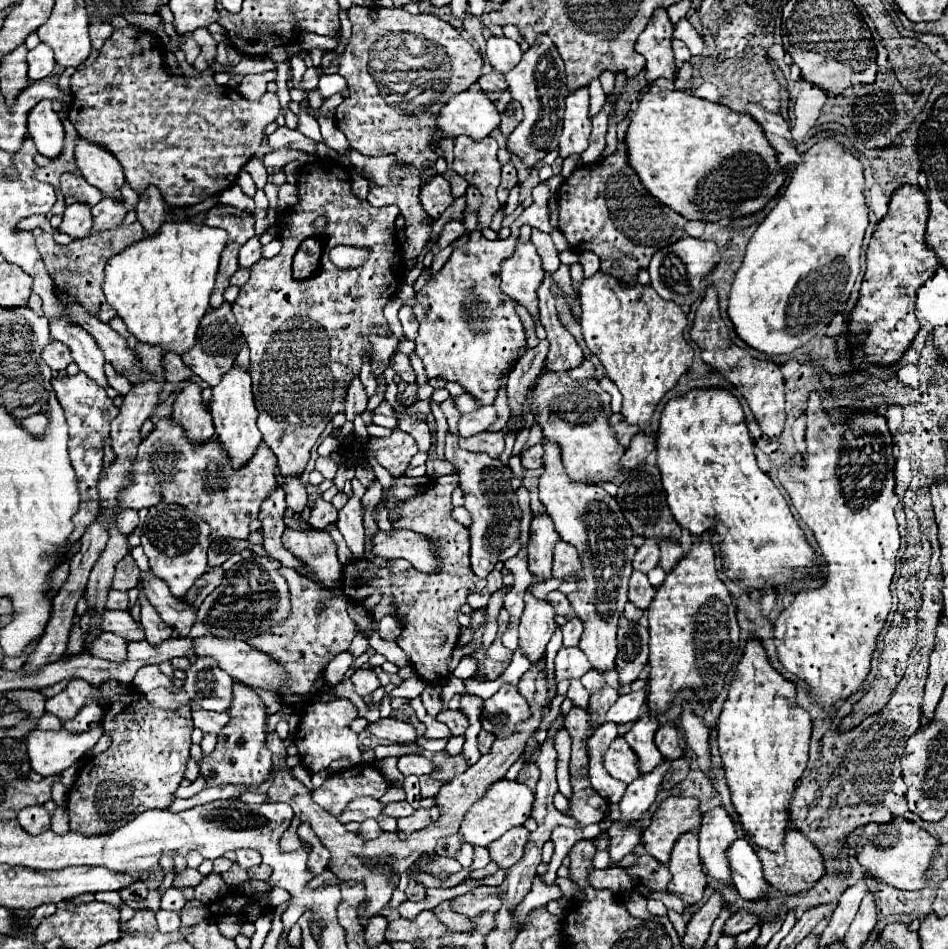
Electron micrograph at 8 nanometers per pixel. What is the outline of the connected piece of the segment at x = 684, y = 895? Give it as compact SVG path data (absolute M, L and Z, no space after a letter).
M685 833L679 837L671 853L669 871L673 875L669 883L669 893L681 897L685 905L699 903L707 887L707 875L703 875L699 863L697 833Z

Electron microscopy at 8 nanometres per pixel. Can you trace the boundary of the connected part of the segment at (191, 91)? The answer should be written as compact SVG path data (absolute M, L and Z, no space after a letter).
M127 27L127 29L115 29L113 35L105 41L105 45L97 51L97 59L91 63L91 65L85 65L85 67L79 67L73 75L71 75L71 93L73 93L73 103L69 107L69 121L75 125L79 137L87 139L89 143L95 143L99 147L103 147L105 151L109 151L123 167L125 171L125 177L127 177L127 183L131 185L131 189L135 193L143 193L149 185L155 185L165 203L169 203L169 207L191 207L191 205L197 205L201 201L205 201L207 197L213 197L213 195L219 195L221 191L229 189L235 181L237 181L237 175L239 171L245 167L245 163L255 155L255 151L259 149L261 141L263 141L263 129L273 123L281 111L281 105L279 105L279 99L275 93L265 93L261 97L261 101L247 101L243 99L237 91L233 89L225 89L221 85L217 85L215 81L199 81L197 77L179 77L179 75L169 75L165 71L165 65L159 63L159 41L155 37L151 37L149 33L145 31L137 31L135 27Z

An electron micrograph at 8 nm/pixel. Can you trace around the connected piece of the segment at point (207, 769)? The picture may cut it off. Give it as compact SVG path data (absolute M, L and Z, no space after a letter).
M237 683L233 687L233 707L227 711L231 715L231 721L221 729L217 745L211 755L203 755L201 775L207 783L207 787L223 787L227 783L231 785L245 785L245 787L259 787L263 781L269 779L271 773L271 751L265 743L265 705L261 697L247 685Z

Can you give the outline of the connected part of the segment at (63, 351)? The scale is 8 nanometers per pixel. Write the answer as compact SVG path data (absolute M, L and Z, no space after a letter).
M51 341L47 343L47 347L41 349L41 359L53 369L53 371L63 371L71 361L71 353L67 351L67 347L63 347L63 343L59 341Z

